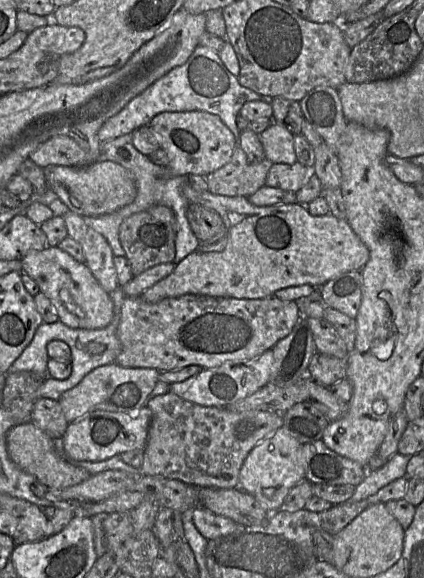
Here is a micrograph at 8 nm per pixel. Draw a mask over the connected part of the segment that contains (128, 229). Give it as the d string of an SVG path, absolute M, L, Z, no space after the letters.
M153 205L123 220L119 228L119 240L134 277L153 266L174 261L176 232L175 215L164 205Z

